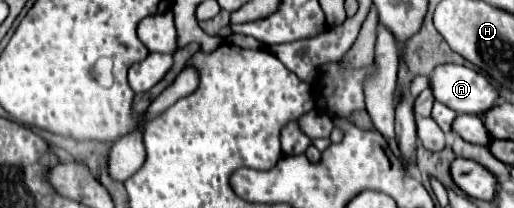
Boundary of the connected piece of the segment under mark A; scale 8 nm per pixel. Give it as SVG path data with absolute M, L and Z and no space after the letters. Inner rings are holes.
M456 64L436 66L430 76L430 90L436 102L458 114L484 114L498 98L482 74Z

